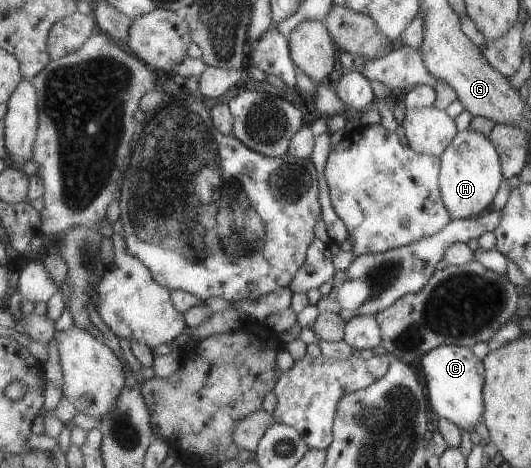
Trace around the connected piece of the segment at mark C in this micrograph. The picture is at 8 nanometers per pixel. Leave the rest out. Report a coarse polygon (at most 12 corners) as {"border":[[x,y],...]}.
{"border":[[471,348],[422,356],[430,405],[462,430],[484,423],[487,368]]}

